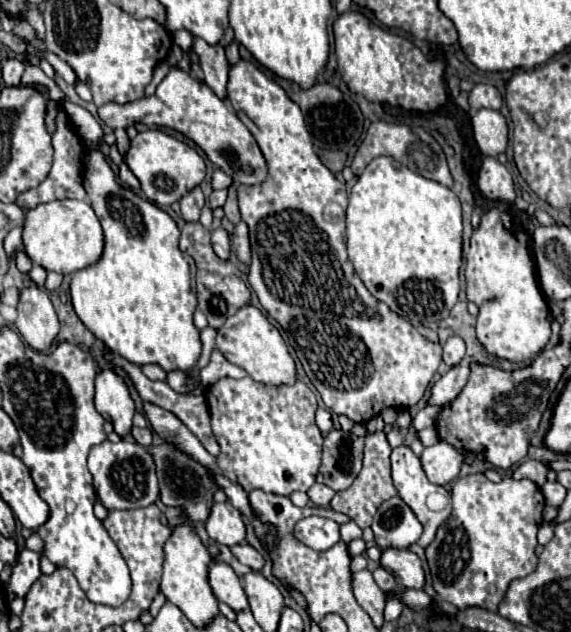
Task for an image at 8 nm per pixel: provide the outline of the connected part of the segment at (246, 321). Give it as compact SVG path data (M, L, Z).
M246 305L218 329L218 351L232 363L242 367L254 381L266 385L292 385L296 383L296 365L278 329L262 315L260 309Z

